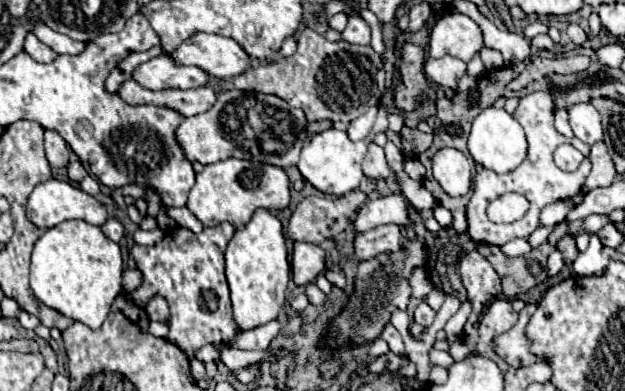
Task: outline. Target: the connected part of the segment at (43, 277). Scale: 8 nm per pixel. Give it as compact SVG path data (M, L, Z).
M64 221L50 227L36 241L30 265L30 287L44 305L98 329L122 291L122 271L120 247L110 241L100 227L84 221Z

